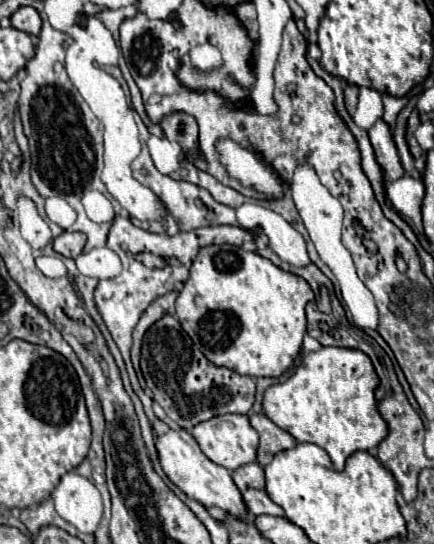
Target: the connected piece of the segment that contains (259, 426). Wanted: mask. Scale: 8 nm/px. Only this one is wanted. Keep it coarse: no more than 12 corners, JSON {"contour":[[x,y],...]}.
{"contour":[[263,413],[249,417],[259,433],[257,461],[271,463],[273,455],[297,441]]}

